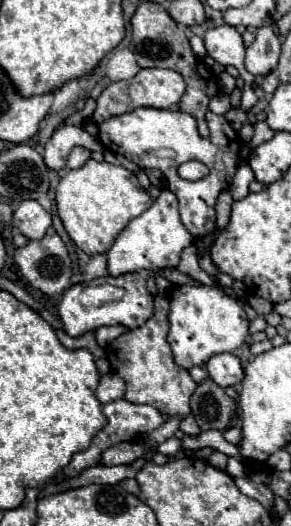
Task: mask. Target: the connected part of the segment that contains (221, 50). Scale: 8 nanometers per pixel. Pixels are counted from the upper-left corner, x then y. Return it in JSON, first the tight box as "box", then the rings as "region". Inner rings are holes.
{"box":[205,26,259,112],"region":[[[219,26],[219,28],[211,28],[205,34],[205,48],[207,54],[211,58],[215,58],[219,64],[225,66],[235,66],[245,82],[243,86],[243,100],[241,100],[241,108],[247,112],[251,110],[251,106],[259,100],[255,96],[253,88],[253,80],[255,76],[247,72],[247,68],[243,66],[243,58],[245,58],[245,44],[243,44],[243,36],[233,28],[233,26]]]}

